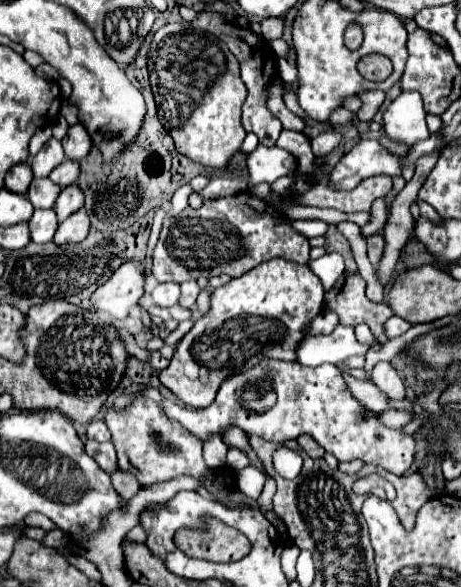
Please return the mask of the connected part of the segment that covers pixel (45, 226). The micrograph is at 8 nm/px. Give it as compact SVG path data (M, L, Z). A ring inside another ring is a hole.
M34 210L32 218L30 218L30 236L32 242L50 242L54 238L54 232L58 228L58 218L56 212L50 210Z

